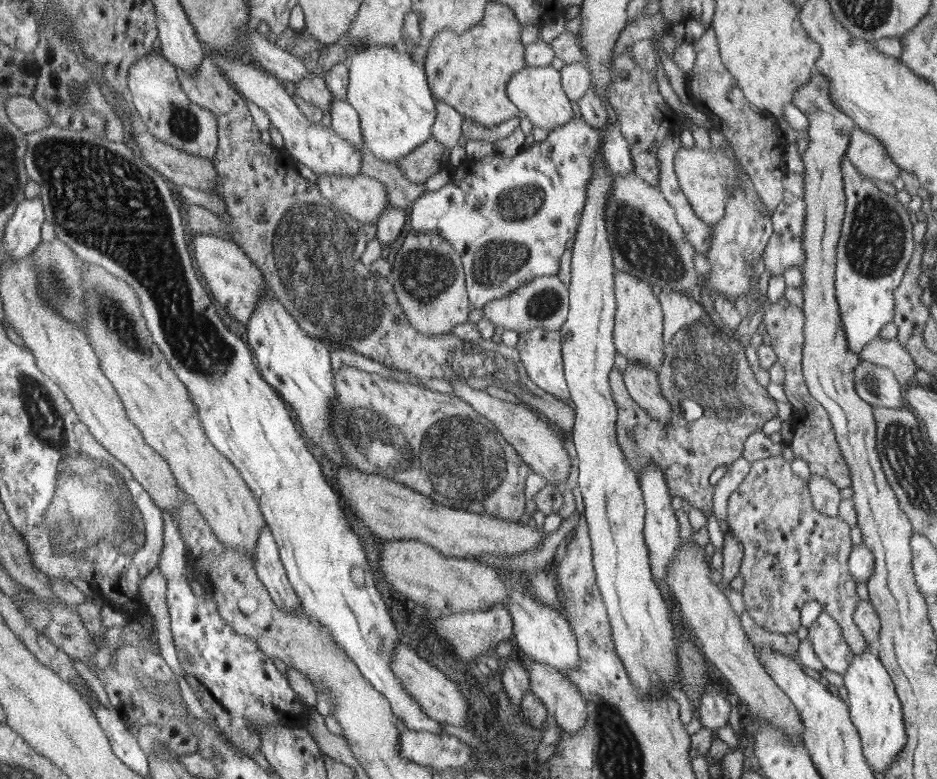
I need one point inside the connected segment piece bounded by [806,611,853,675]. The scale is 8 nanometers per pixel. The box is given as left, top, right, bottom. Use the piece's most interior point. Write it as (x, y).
(825, 637)

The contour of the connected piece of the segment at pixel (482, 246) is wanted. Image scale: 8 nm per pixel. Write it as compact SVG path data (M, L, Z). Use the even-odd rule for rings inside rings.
M575 116L563 127L549 131L544 140L535 141L531 146L525 146L513 157L503 157L499 153L492 153L477 161L465 160L463 164L451 169L450 181L445 186L435 192L427 191L427 194L422 194L415 200L409 212L409 228L411 228L411 232L432 232L439 237L443 237L450 243L452 248L458 251L463 263L463 270L466 271L466 289L468 293L470 291L471 304L475 308L482 308L489 301L506 297L521 285L533 281L535 277L555 275L557 264L560 264L559 256L565 252L567 240L573 238L575 231L578 230L579 218L582 217L582 210L586 204L586 186L594 173L591 163L595 158L595 151L598 150L600 140L601 133L598 128L588 126L579 116Z

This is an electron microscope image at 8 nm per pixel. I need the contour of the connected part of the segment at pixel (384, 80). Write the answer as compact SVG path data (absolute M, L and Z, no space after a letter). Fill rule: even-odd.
M374 45L347 57L348 82L345 100L358 116L358 126L364 148L368 153L383 162L396 163L413 153L429 140L437 111L426 79L425 68L417 66L413 58L399 48Z

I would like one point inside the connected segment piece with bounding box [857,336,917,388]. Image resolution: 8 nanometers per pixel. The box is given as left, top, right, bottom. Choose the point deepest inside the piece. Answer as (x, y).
(886, 353)

